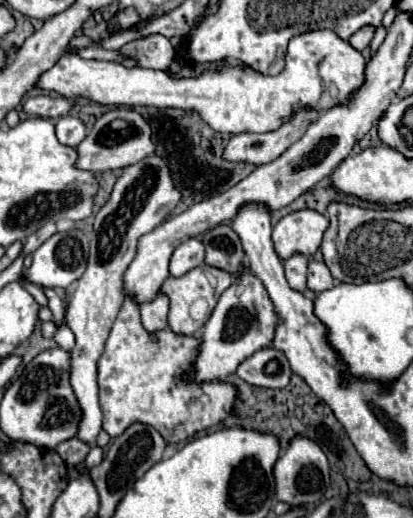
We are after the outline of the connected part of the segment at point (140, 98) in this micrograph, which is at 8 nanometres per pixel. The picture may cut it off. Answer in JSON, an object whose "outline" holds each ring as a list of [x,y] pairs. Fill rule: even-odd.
{"outline":[[[315,29],[287,45],[285,67],[279,75],[263,75],[247,65],[221,65],[219,69],[205,69],[195,77],[171,77],[165,71],[125,67],[115,61],[87,61],[79,55],[65,55],[61,61],[45,71],[37,83],[41,89],[57,91],[63,97],[85,97],[101,105],[139,105],[139,107],[177,107],[185,111],[197,111],[199,117],[219,133],[265,133],[277,129],[289,113],[299,107],[311,105],[319,111],[327,111],[339,103],[345,103],[349,95],[365,81],[365,59],[339,39],[331,29]]]}

